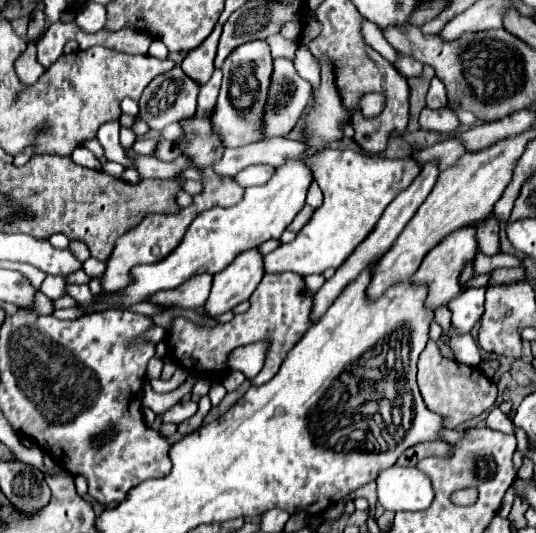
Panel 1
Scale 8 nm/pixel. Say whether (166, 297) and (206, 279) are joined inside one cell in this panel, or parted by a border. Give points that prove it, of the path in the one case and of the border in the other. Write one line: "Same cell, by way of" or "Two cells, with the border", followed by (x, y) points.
Same cell, by way of (188, 295)

